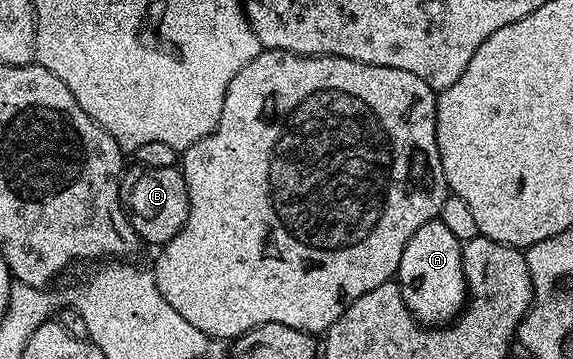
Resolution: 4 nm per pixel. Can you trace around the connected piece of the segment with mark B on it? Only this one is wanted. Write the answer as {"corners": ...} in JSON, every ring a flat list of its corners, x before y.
{"corners":[[133,166,125,168,120,185,122,208,126,211,126,216,130,218,132,229,138,234,143,244,161,245,172,241,172,237,180,233,190,208,188,189,181,170,177,166,164,169]]}

